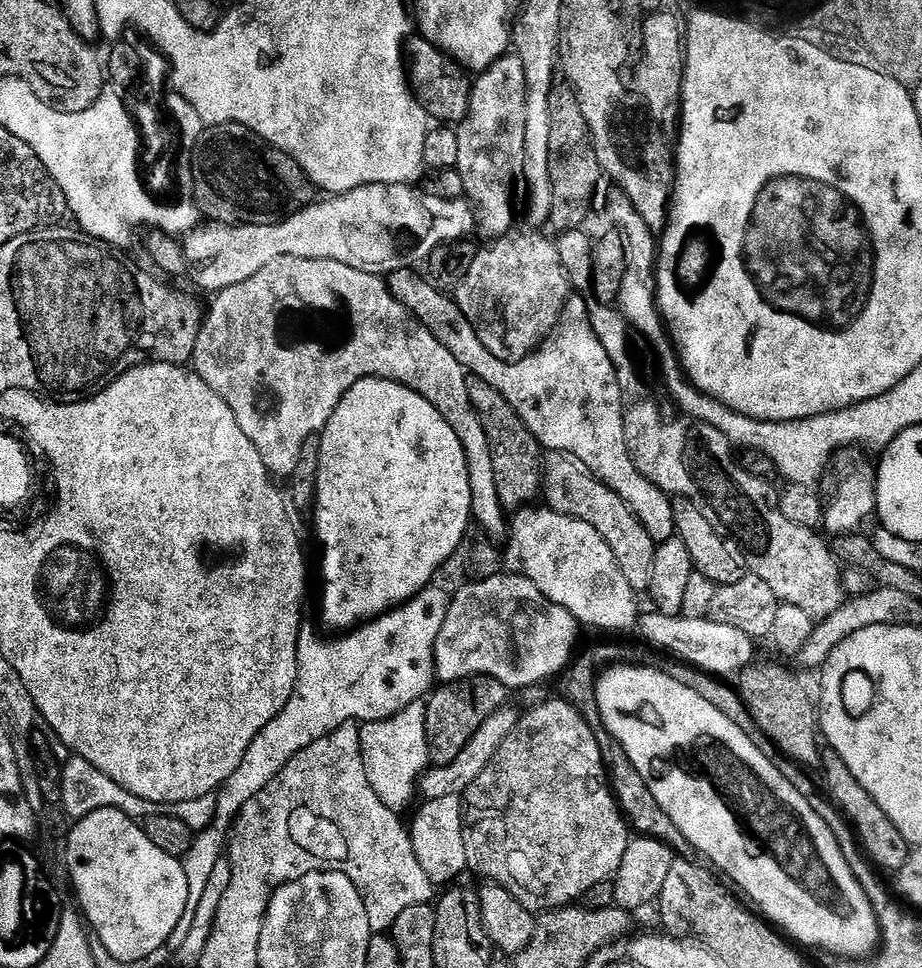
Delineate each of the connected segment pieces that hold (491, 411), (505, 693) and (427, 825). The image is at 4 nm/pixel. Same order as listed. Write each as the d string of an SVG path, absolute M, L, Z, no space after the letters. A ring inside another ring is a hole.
M469 375L470 402L486 430L486 442L490 442L490 458L494 458L494 482L498 485L498 498L505 506L528 506L542 492L542 449L530 434L530 430L518 418L516 411L492 386L486 386L482 378Z
M467 676L464 680L453 680L440 687L426 700L428 758L435 767L447 768L450 762L454 762L454 758L458 758L458 754L462 754L462 750L466 750L466 742L478 734L478 726L482 726L482 722L486 722L494 710L509 703L510 690L489 676Z
M461 797L434 798L424 800L417 810L416 817L410 822L410 835L414 854L418 854L418 862L422 862L422 870L437 886L448 886L459 878L463 872L469 871L466 858L466 842L464 829L466 827L466 809Z

